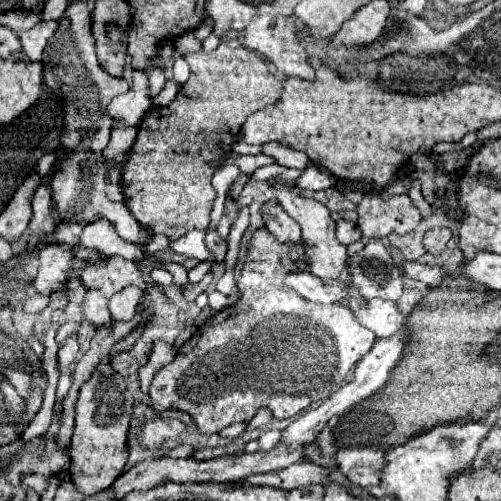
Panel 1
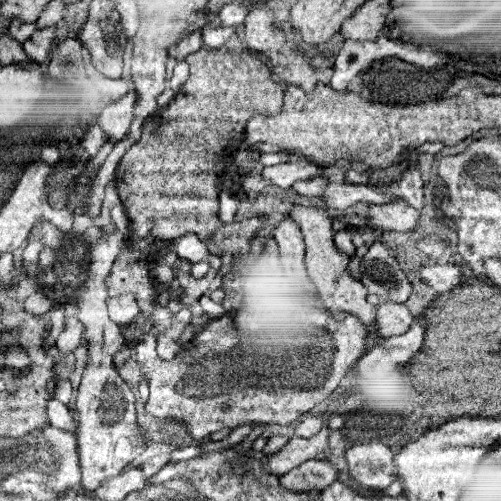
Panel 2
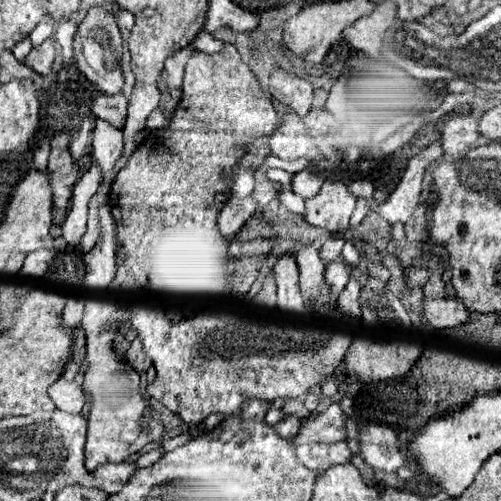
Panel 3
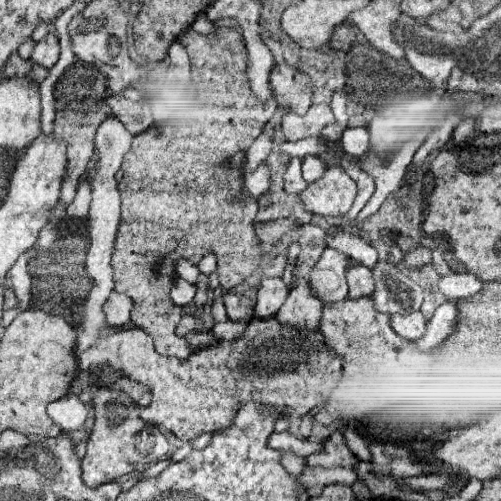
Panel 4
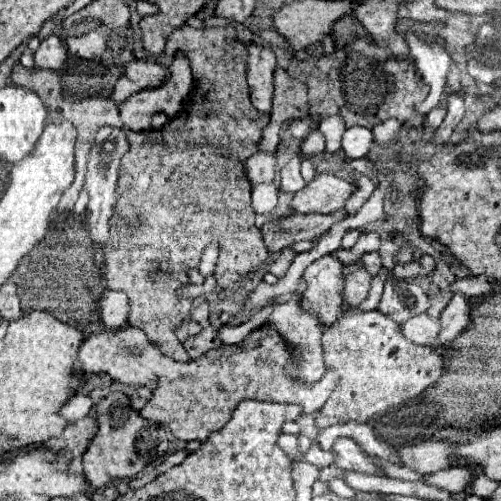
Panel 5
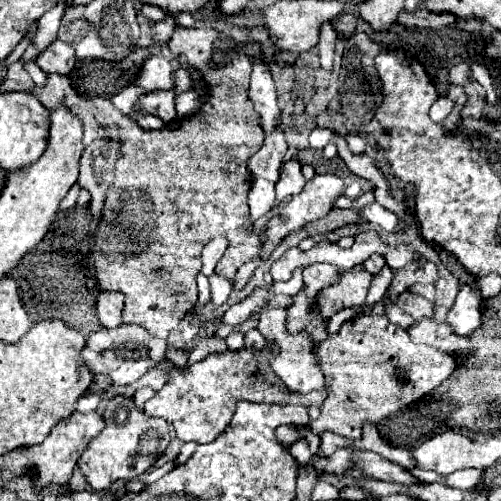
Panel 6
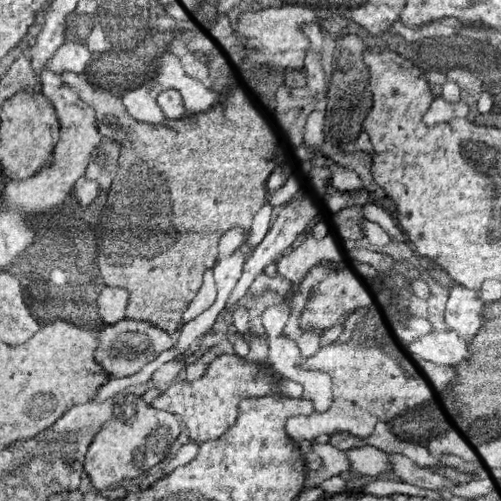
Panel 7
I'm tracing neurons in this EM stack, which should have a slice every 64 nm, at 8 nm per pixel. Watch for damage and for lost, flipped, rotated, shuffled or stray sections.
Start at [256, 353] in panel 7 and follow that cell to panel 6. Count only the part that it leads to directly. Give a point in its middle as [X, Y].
[253, 339]

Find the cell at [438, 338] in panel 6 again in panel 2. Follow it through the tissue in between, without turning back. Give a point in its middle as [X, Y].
[393, 319]

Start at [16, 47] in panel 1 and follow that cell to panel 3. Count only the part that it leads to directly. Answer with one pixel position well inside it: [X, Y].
[10, 69]

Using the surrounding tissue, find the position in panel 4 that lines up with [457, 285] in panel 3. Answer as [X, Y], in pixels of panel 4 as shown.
[463, 257]

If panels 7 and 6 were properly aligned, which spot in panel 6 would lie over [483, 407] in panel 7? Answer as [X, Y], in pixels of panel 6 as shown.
[492, 400]

